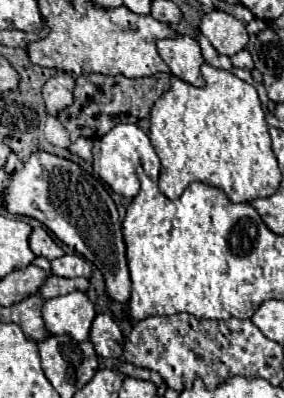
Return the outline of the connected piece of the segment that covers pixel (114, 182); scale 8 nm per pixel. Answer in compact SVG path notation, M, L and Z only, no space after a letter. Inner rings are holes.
M115 125L105 137L93 141L93 169L97 175L117 193L123 197L135 197L139 193L139 177L137 177L137 161L145 169L149 177L157 177L159 173L159 157L151 145L151 139L147 133L143 133L135 125Z

